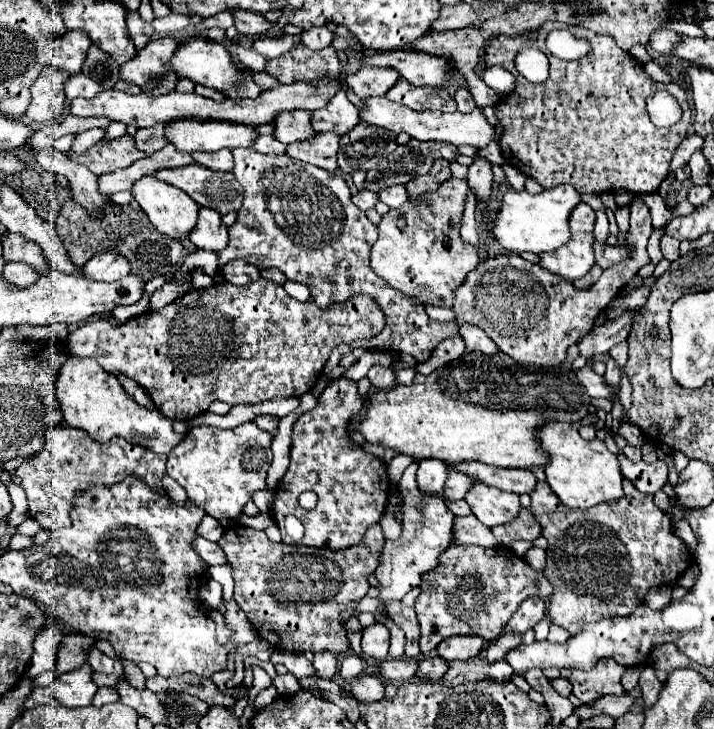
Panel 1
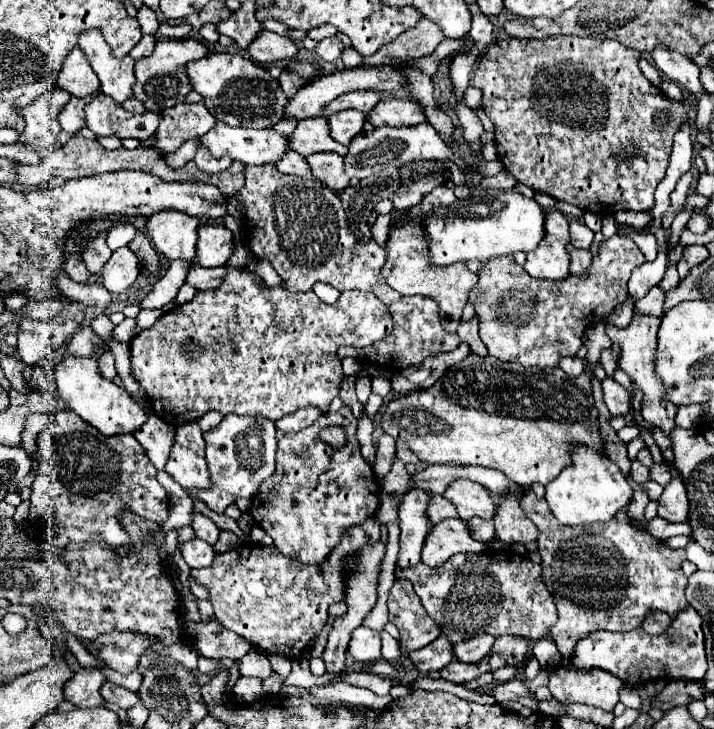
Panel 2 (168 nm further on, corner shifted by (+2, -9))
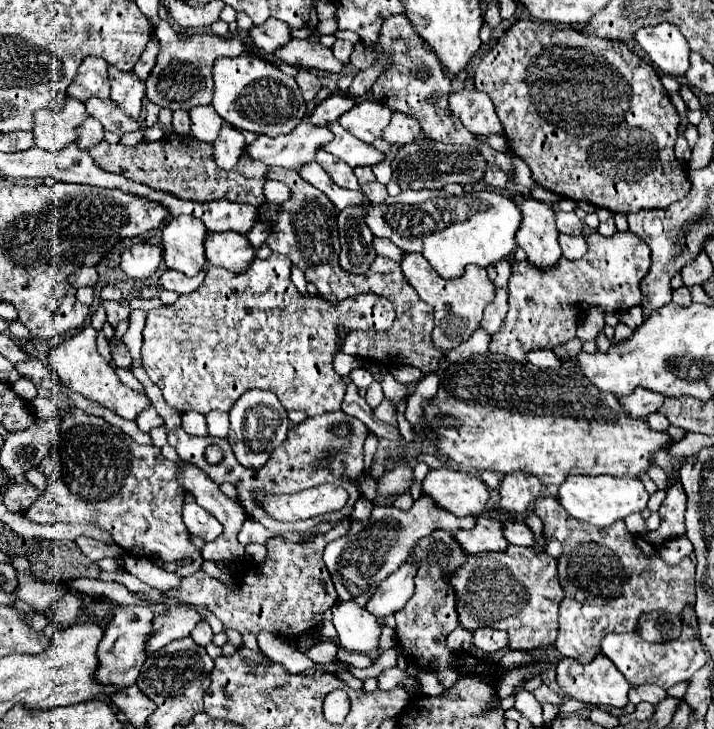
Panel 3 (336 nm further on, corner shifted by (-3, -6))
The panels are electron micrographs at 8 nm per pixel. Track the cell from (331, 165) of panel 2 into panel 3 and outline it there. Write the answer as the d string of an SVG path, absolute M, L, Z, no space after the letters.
M320 149L316 153L316 161L326 169L326 173L334 179L336 185L346 187L346 189L354 189L354 191L360 189L360 185L356 181L356 175L354 175L354 169L350 165L342 163L338 157L334 157L334 155Z

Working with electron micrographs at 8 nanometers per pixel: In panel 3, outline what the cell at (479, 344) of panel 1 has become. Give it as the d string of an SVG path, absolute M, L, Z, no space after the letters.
M502 289L502 291L496 293L494 301L486 305L484 317L482 317L482 321L480 321L480 327L482 327L488 335L494 335L494 333L500 329L502 319L506 317L506 299L508 299L508 295L506 295L506 291Z

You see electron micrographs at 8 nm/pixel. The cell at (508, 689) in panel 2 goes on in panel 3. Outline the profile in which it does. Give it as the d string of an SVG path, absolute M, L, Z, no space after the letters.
M540 685L536 691L534 691L534 697L540 701L540 705L544 703L562 703L564 697L560 697L558 693L554 693L552 689L548 689L546 685Z

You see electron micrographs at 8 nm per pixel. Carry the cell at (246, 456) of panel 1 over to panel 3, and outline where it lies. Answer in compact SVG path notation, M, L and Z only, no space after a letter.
M262 389L246 391L246 395L242 395L238 399L238 403L234 403L234 407L230 409L228 443L232 445L232 451L238 459L238 463L248 469L264 467L266 461L270 459L272 451L286 441L288 423L290 421L286 417L286 409L278 403L274 393L262 391Z

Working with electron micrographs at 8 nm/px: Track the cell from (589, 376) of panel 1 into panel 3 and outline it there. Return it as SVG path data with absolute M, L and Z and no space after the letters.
M638 387L630 395L618 397L618 401L630 417L646 419L650 413L658 411L658 407L664 403L664 395L658 395L654 391L646 391L644 387Z

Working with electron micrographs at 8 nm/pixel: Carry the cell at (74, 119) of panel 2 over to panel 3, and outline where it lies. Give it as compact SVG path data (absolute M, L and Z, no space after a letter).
M88 115L88 117L84 119L84 123L76 129L76 143L82 145L84 151L86 151L86 147L92 147L94 143L102 141L102 137L104 137L102 125L98 123L98 119L94 119L94 117L90 117L90 115Z

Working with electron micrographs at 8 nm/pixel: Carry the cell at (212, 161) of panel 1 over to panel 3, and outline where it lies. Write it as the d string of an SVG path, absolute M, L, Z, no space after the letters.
M224 123L222 131L220 131L218 139L212 143L212 147L214 147L216 165L228 171L228 169L236 167L236 163L238 163L238 159L242 155L244 137L242 137L240 131L230 127L230 123Z

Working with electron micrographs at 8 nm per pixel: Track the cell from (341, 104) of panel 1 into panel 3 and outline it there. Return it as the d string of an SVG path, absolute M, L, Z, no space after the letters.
M374 99L358 101L348 113L344 113L338 119L338 123L348 133L352 133L364 143L372 143L376 137L380 137L388 121L390 121L390 109Z

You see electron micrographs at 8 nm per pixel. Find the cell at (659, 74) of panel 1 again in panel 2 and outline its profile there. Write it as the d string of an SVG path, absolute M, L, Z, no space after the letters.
M663 80L663 84L661 84L661 92L665 94L665 96L669 96L671 100L685 100L685 94L683 94L683 90L677 86L677 84L673 84L673 82L669 82L669 80Z

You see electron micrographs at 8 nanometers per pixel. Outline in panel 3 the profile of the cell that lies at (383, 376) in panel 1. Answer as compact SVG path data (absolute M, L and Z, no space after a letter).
M364 367L354 369L354 371L350 373L350 379L352 379L352 383L354 383L358 389L368 389L368 387L370 387L370 383L374 381L372 373L370 373L368 369L364 369Z

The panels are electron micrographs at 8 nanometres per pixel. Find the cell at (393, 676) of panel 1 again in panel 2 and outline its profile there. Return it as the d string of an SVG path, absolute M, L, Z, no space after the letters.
M439 636L429 646L411 652L409 658L421 674L427 674L431 670L443 670L453 660L453 644L445 636Z

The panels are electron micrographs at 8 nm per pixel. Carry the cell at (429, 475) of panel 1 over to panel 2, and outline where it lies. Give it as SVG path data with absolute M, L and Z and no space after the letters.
M421 490L407 492L401 508L399 508L399 522L401 522L401 550L397 556L397 568L409 568L421 562L421 546L429 532L429 520L425 516L429 494Z

